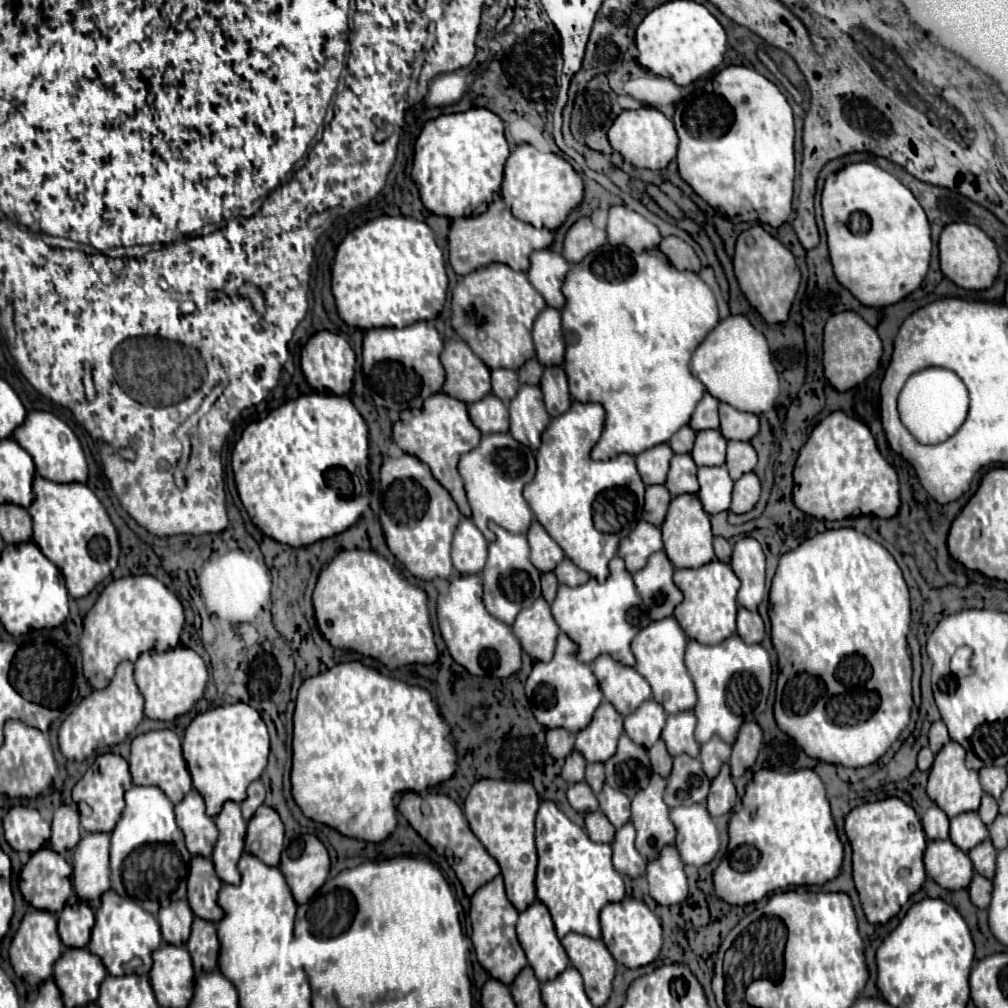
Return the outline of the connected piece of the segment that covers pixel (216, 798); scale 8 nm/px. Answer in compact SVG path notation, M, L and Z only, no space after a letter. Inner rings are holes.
M221 705L197 715L183 739L183 757L193 779L193 787L201 793L207 805L207 815L221 813L225 801L241 803L247 797L247 787L261 777L269 757L269 733L261 715L245 705Z

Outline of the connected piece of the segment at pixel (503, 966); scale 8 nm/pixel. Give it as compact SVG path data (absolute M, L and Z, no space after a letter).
M497 875L497 879L489 881L485 887L477 889L475 895L471 897L471 921L473 921L473 945L479 963L487 969L487 973L495 979L499 979L505 985L511 985L517 973L527 965L525 951L521 949L515 933L515 923L517 923L517 909L509 903L503 887L503 877Z

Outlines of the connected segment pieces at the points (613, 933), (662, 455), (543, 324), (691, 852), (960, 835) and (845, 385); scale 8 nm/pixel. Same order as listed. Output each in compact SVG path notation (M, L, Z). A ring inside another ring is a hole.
M625 897L619 903L609 903L603 907L601 933L613 959L629 969L639 969L653 963L663 947L661 921L653 915L653 911L643 901L637 901L633 897Z
M661 443L661 447L651 447L649 451L643 451L635 457L637 469L641 473L641 479L645 485L661 485L667 481L669 463L673 457L673 449L667 443Z
M545 307L533 325L533 341L537 349L537 359L543 367L563 365L565 347L571 335L563 329L561 311Z
M705 803L673 807L671 819L677 827L675 847L681 859L685 863L711 863L721 849L721 837Z
M961 813L953 817L949 833L951 833L951 841L965 853L989 837L989 829L977 813Z
M843 311L841 315L829 317L825 325L823 349L825 349L823 351L825 377L837 391L849 391L855 385L863 383L879 367L879 359L883 353L883 345L881 345L877 331L853 311Z

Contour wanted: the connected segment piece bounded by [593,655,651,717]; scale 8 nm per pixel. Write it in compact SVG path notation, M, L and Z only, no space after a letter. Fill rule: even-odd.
M609 655L593 661L593 673L597 675L603 697L623 715L633 713L643 701L651 697L651 687L643 675L633 667L613 663Z

